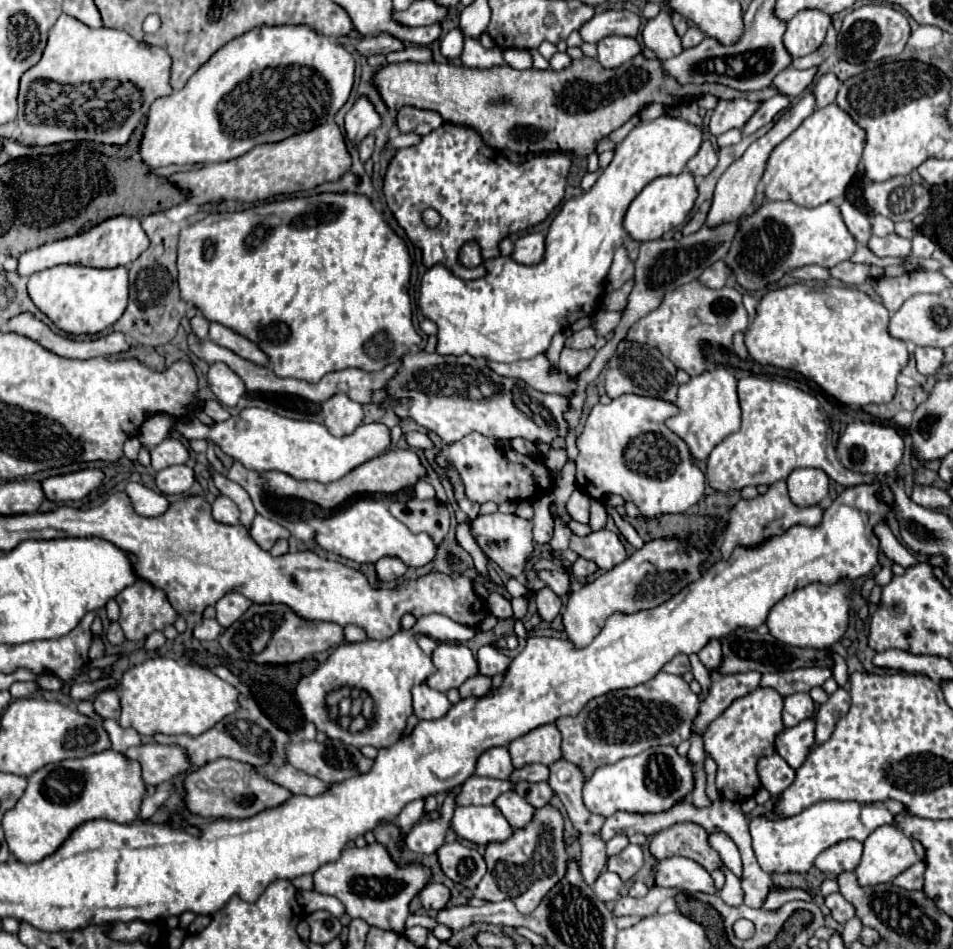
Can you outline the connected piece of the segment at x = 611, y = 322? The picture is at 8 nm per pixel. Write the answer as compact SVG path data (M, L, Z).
M598 311L596 313L596 319L594 319L594 327L598 331L598 335L606 337L608 333L614 331L614 327L620 323L620 317L622 317L622 311Z

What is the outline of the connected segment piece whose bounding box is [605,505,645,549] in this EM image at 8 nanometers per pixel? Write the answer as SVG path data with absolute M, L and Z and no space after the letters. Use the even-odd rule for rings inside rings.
M606 505L605 507L607 515L613 518L616 526L622 535L626 538L626 540L636 549L642 548L645 542L639 536L634 527L623 517L621 517L614 507L610 507L609 505Z

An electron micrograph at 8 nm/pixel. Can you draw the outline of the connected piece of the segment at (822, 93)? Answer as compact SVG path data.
M826 73L824 77L820 77L820 81L816 83L816 89L814 89L816 105L818 107L830 105L838 95L838 87L840 87L840 81L832 73Z

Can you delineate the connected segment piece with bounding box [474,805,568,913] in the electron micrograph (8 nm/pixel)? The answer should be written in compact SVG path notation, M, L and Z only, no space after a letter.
M552 807L536 809L534 819L524 829L516 829L504 843L486 845L486 865L488 873L478 883L474 895L486 901L510 899L520 913L532 913L542 897L564 877L566 873L566 845L562 837L562 815Z

